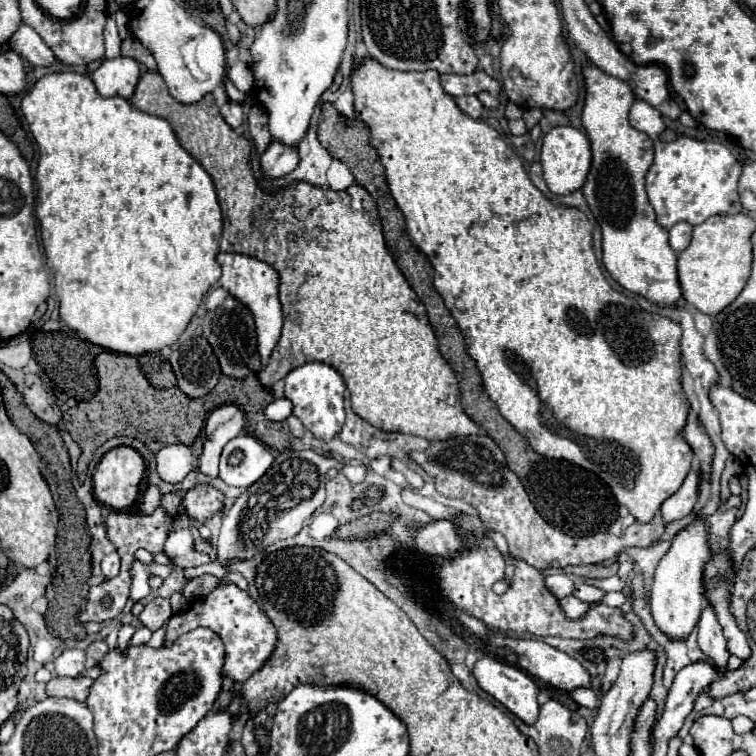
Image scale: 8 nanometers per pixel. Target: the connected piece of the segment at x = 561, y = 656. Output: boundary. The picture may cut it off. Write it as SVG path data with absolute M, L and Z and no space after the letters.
M494 632L494 634L492 634L492 642L494 642L496 646L508 646L508 648L512 648L512 650L516 652L516 656L518 656L518 666L520 666L524 672L532 674L534 678L538 678L538 680L542 680L542 682L546 682L546 684L552 684L552 686L556 686L556 688L560 688L560 690L568 690L568 692L572 692L572 690L576 690L576 688L590 688L590 686L592 686L592 676L588 674L588 670L586 670L576 658L568 656L568 654L562 652L562 650L556 650L556 648L548 646L548 644L542 642L542 640L530 640L530 638L512 640L512 638L506 638L506 636L500 634L500 632Z

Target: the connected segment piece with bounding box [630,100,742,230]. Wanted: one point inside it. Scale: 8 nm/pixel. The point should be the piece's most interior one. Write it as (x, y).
(691, 180)

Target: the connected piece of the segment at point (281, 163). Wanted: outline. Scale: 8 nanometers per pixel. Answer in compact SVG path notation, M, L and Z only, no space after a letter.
M274 140L268 150L260 158L260 166L266 176L278 178L288 172L292 172L298 166L298 148L296 146L286 146L284 142Z

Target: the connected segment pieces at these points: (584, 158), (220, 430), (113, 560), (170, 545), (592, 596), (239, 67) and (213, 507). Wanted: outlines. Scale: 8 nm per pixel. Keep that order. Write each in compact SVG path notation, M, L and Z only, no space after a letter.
M558 126L552 132L548 132L542 140L542 168L544 168L544 180L548 188L554 194L572 194L574 190L580 190L586 182L586 176L590 172L592 162L592 148L586 134L572 126Z
M220 406L216 408L208 420L206 420L206 442L204 442L204 452L200 456L200 472L218 478L218 460L224 450L224 446L242 434L244 430L244 414L238 406Z
M112 552L112 554L104 556L104 560L102 560L102 574L104 574L106 578L116 578L116 576L118 576L118 570L120 570L118 552Z
M188 528L176 530L168 536L166 546L164 546L164 554L168 558L172 558L172 564L182 566L182 568L200 566L200 564L210 562L208 554L202 554L202 552L194 550L194 538L192 538Z
M576 584L572 596L576 596L582 602L596 602L596 600L600 600L604 596L604 592L594 588L594 586L588 586L588 584Z
M236 62L234 66L228 68L228 80L242 92L250 92L252 84L254 84L254 74L250 70L250 66L246 62Z
M196 488L190 490L184 498L184 506L190 518L208 520L212 518L224 504L224 496L214 488Z

